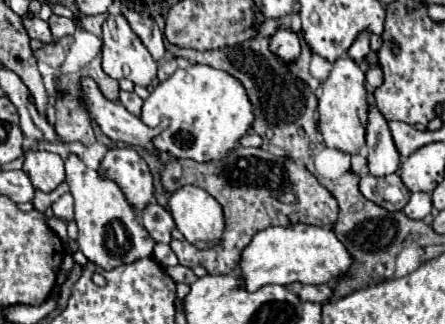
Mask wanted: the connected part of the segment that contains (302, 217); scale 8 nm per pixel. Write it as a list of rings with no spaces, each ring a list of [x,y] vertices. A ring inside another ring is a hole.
[[[236,148],[224,160],[218,162],[194,162],[176,160],[162,172],[162,184],[168,192],[176,192],[180,186],[194,184],[214,196],[226,216],[226,230],[222,242],[214,248],[198,250],[196,246],[180,240],[172,240],[170,246],[182,266],[204,266],[208,274],[236,274],[242,250],[252,242],[254,234],[270,226],[290,224],[316,224],[332,228],[338,220],[338,202],[330,190],[326,190],[318,178],[306,168],[294,164],[290,158],[274,156],[262,148]]]

